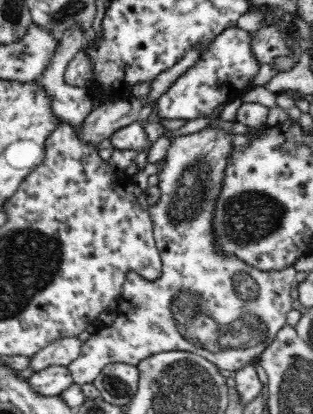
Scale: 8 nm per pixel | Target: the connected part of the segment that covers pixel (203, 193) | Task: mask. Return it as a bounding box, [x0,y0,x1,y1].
[67,130,297,385]

